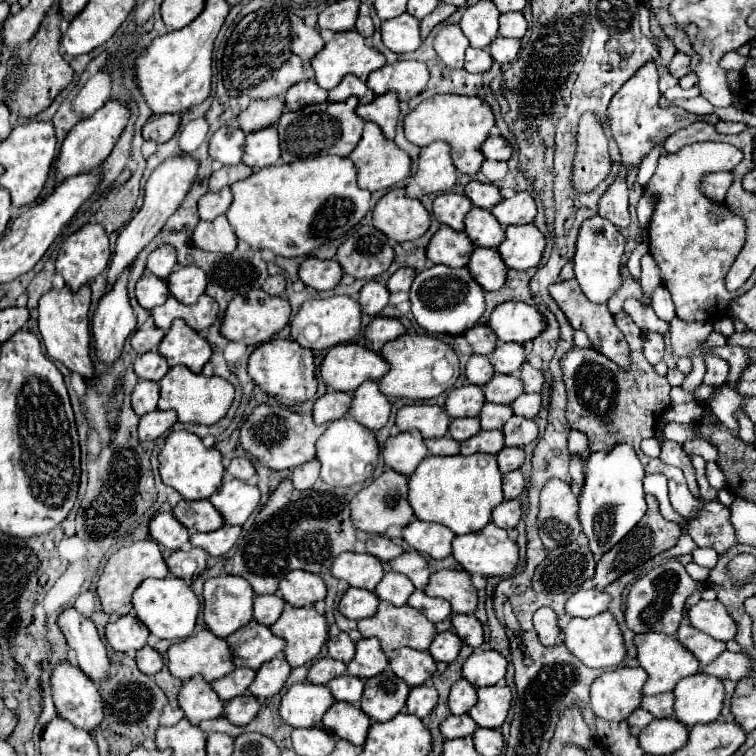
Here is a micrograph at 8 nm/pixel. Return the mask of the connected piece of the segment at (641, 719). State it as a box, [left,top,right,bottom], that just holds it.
[626,708,654,736]

